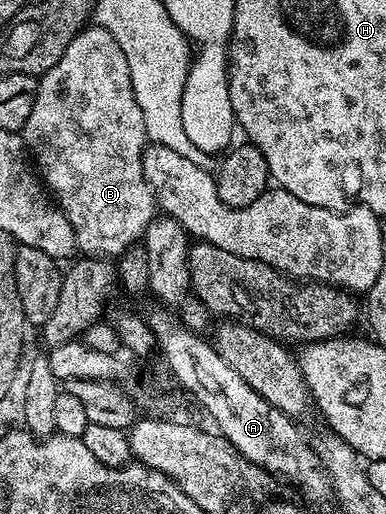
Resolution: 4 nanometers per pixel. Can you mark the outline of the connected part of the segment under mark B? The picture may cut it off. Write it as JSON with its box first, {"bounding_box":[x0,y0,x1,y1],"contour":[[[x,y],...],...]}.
{"bounding_box":[21,26,157,258],"contour":[[[98,26],[82,28],[73,42],[65,46],[61,62],[38,77],[38,82],[33,110],[29,110],[29,118],[21,130],[34,167],[42,183],[53,193],[65,218],[69,218],[78,251],[91,258],[118,258],[142,241],[157,215],[155,192],[143,177],[141,166],[143,150],[149,143],[145,118],[133,94],[125,50],[121,50],[117,38],[113,38],[109,30]]]}

